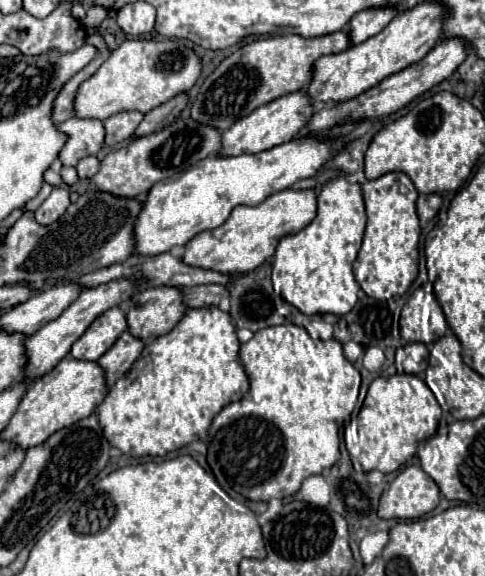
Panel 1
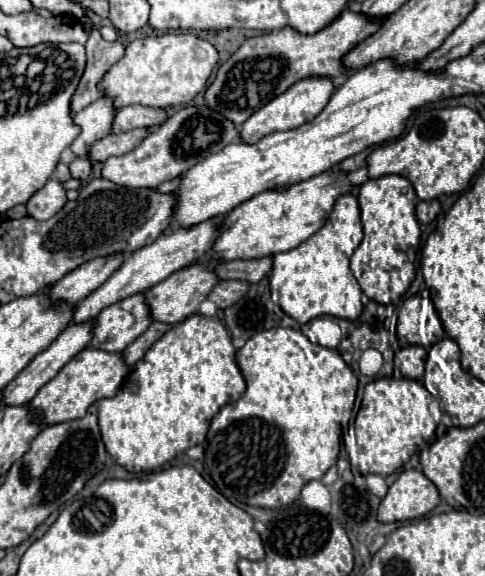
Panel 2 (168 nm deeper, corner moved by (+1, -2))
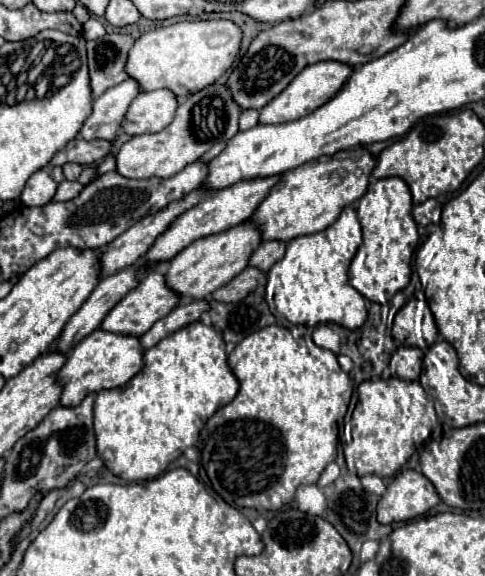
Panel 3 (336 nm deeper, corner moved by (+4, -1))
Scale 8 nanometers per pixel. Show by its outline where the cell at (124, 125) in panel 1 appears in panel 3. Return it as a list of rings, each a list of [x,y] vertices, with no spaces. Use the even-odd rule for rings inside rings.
[[[171,90],[141,92],[129,106],[123,122],[123,132],[127,132],[129,136],[139,136],[163,130],[171,124],[177,104],[179,102],[175,94],[171,94]]]

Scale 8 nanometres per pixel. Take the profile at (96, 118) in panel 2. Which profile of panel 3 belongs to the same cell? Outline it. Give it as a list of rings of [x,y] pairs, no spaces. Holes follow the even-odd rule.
[[[127,78],[125,82],[107,88],[99,98],[93,102],[93,112],[81,128],[81,136],[85,140],[109,140],[113,142],[117,132],[121,130],[121,122],[127,114],[129,104],[141,92],[139,82],[135,78]]]

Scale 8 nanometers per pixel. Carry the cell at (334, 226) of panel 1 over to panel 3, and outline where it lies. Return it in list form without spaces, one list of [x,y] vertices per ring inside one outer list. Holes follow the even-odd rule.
[[[347,206],[327,230],[293,238],[285,256],[268,272],[265,300],[271,312],[278,318],[285,317],[291,324],[317,326],[333,322],[347,330],[361,328],[367,320],[365,298],[349,284],[347,278],[349,264],[359,246],[361,226],[351,206]]]

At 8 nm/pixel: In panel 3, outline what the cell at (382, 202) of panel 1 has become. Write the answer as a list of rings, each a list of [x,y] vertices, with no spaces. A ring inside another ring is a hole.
[[[401,178],[371,180],[365,196],[357,204],[357,216],[363,228],[363,244],[359,246],[351,262],[349,282],[371,302],[387,304],[395,296],[395,292],[403,290],[409,284],[411,258],[419,242],[411,208],[411,192]]]

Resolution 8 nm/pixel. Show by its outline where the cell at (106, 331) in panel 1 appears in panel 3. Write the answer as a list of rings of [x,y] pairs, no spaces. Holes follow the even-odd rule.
[[[153,270],[149,274],[145,274],[145,278],[141,280],[141,284],[131,290],[123,300],[119,300],[115,304],[115,308],[105,316],[105,320],[101,322],[103,330],[109,332],[117,332],[117,334],[133,334],[133,336],[141,336],[145,334],[157,320],[165,318],[173,308],[177,308],[181,302],[179,294],[173,292],[167,286],[167,278],[165,274],[161,274],[159,270]]]

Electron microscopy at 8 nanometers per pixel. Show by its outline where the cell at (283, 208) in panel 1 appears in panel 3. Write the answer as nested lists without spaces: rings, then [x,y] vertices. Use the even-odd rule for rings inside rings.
[[[365,148],[341,150],[331,156],[315,158],[299,170],[287,170],[281,180],[273,186],[269,196],[257,206],[251,222],[259,226],[263,240],[293,240],[303,234],[315,234],[331,226],[341,210],[357,202],[369,184],[369,174],[375,168],[375,156]],[[339,170],[345,170],[345,176],[339,176]]]

